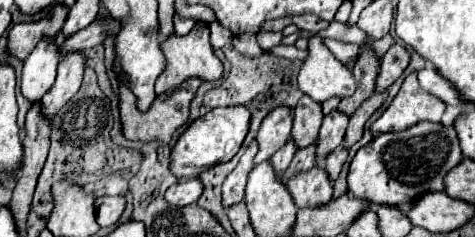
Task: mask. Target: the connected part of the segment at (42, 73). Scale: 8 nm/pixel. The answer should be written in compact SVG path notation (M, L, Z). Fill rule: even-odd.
M44 38L26 58L20 90L32 104L40 102L42 96L52 88L58 62L60 62L60 44L50 44L48 38Z

